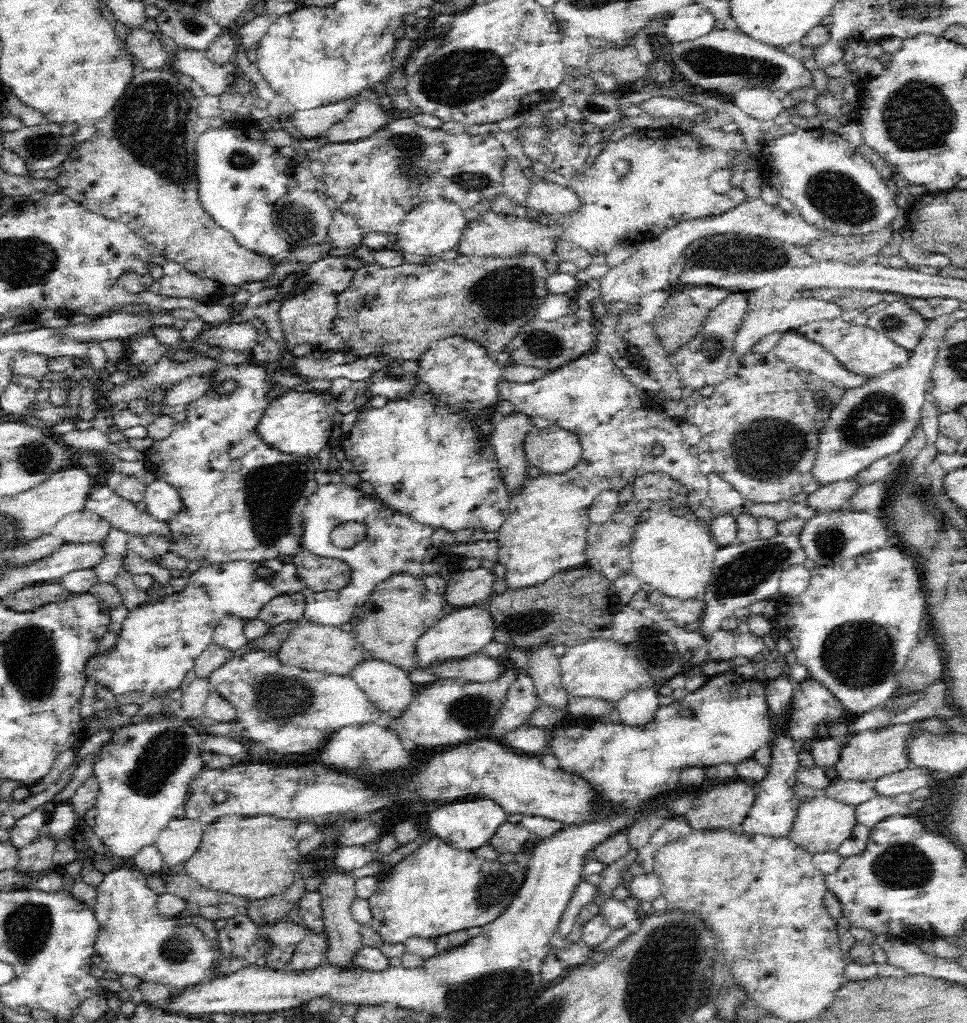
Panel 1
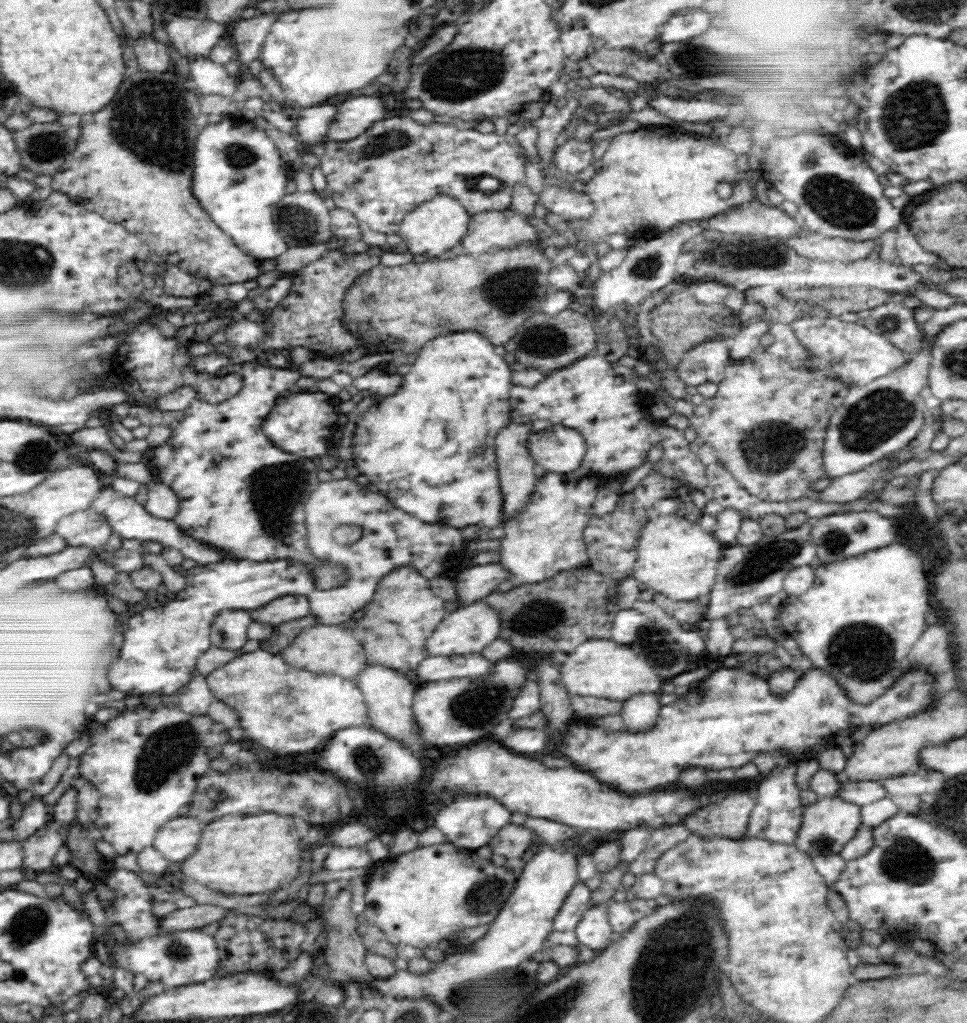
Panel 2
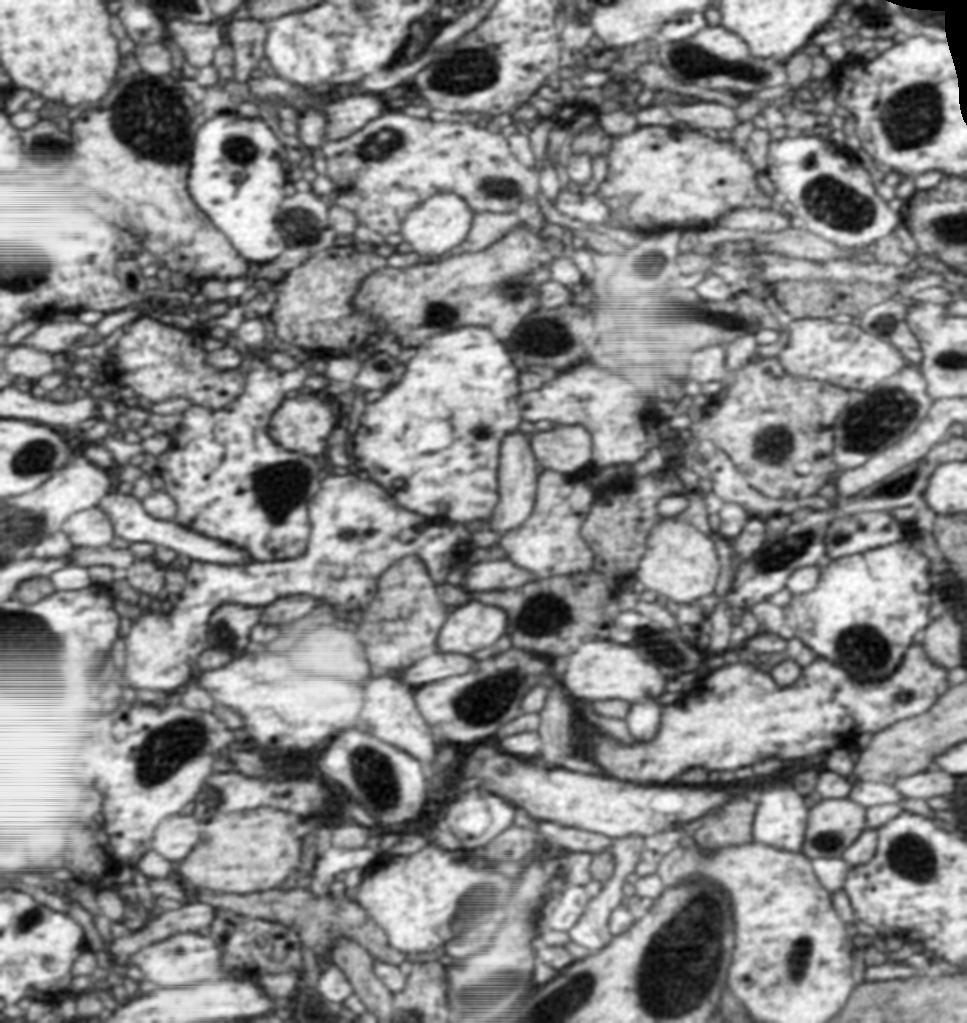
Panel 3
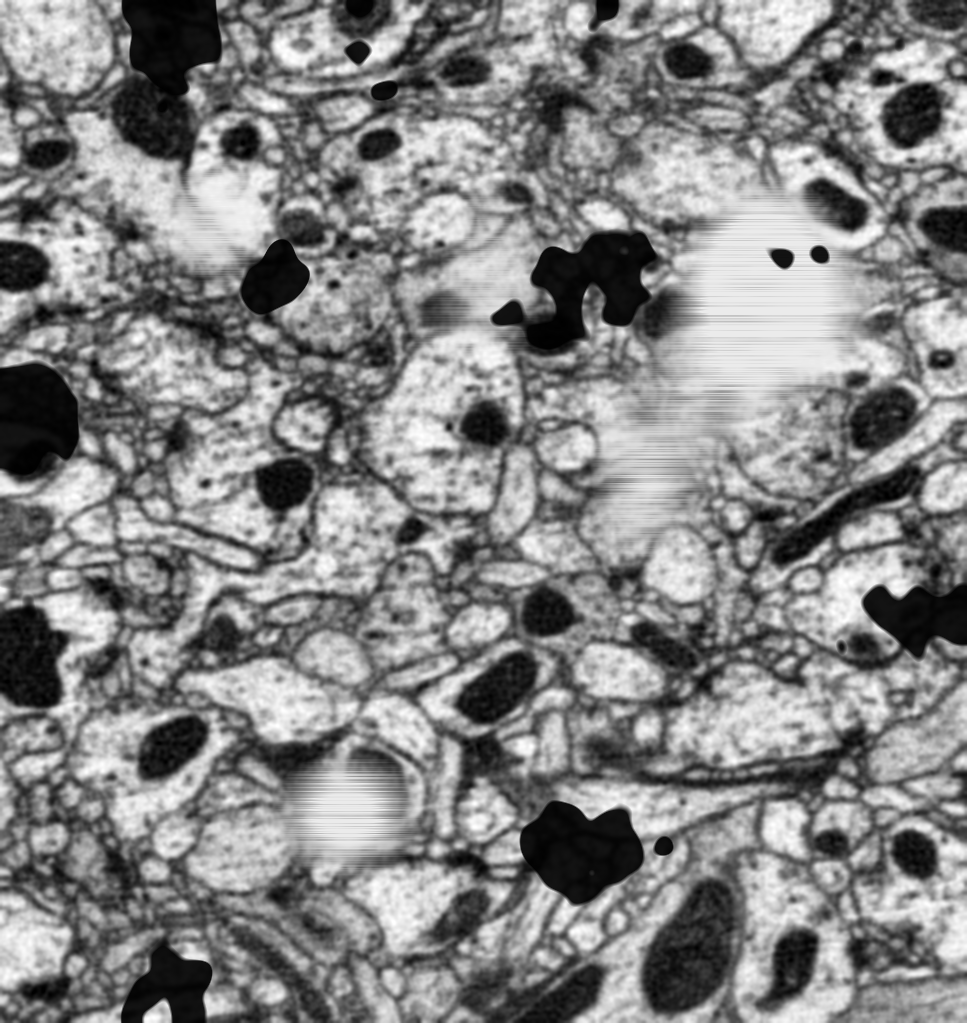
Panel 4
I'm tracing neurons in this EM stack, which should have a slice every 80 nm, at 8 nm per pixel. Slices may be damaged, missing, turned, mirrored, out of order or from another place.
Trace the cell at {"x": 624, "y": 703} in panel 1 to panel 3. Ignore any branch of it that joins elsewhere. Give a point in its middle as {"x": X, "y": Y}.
{"x": 643, "y": 718}

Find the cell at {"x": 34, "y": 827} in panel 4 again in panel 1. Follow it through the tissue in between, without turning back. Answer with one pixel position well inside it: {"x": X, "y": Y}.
{"x": 37, "y": 856}

